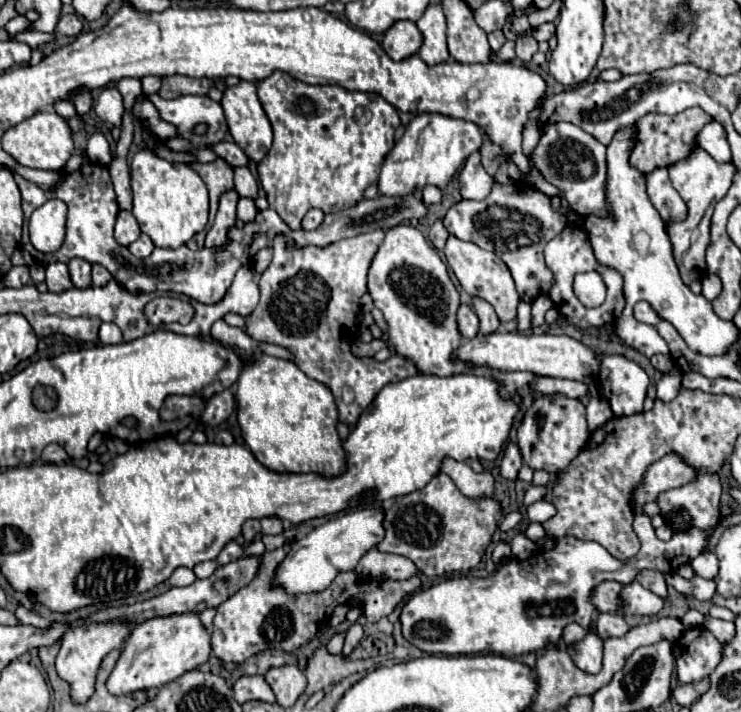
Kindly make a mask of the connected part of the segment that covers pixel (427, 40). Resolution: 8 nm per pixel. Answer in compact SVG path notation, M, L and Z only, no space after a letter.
M439 3L429 5L427 11L423 13L423 17L417 21L417 27L423 35L423 45L419 49L419 57L427 65L437 65L441 61L447 61L449 59L447 41L445 41L447 21L445 21L443 7Z

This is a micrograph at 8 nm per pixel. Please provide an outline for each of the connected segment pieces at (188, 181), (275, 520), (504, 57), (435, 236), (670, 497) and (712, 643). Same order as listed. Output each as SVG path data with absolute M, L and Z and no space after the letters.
M139 151L131 163L131 189L131 213L135 215L141 231L151 237L155 247L177 249L207 225L209 191L203 179L187 163L169 163L153 151Z
M263 517L261 527L263 527L263 533L269 533L269 535L283 533L283 521L279 517Z
M505 41L503 47L495 53L495 57L501 59L501 61L513 61L515 59L515 43L513 41Z
M437 219L437 221L431 225L431 229L429 229L429 241L433 243L433 247L435 247L437 251L441 251L441 249L445 247L445 241L447 241L447 237L449 237L447 229L443 227L441 219Z
M701 473L687 485L661 493L657 497L657 505L663 517L671 517L671 513L685 509L691 517L689 527L701 529L707 535L707 539L711 539L721 521L719 499L721 499L719 475Z
M695 627L687 631L675 645L677 675L681 683L697 683L711 675L721 659L721 643L705 629Z

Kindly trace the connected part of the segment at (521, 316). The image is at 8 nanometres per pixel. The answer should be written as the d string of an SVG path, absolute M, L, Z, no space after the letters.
M525 301L517 309L517 329L519 331L529 331L531 329L531 305L525 303Z

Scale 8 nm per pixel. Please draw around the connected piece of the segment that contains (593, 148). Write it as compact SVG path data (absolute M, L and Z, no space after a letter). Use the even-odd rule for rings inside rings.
M557 123L549 125L545 135L541 137L533 161L539 167L539 171L545 175L549 183L559 187L571 207L587 217L587 215L597 215L597 217L609 217L611 215L611 203L607 199L607 159L605 159L605 145L601 145L595 137L585 133L577 125L569 123ZM585 161L589 167L587 177L579 177L579 165Z

